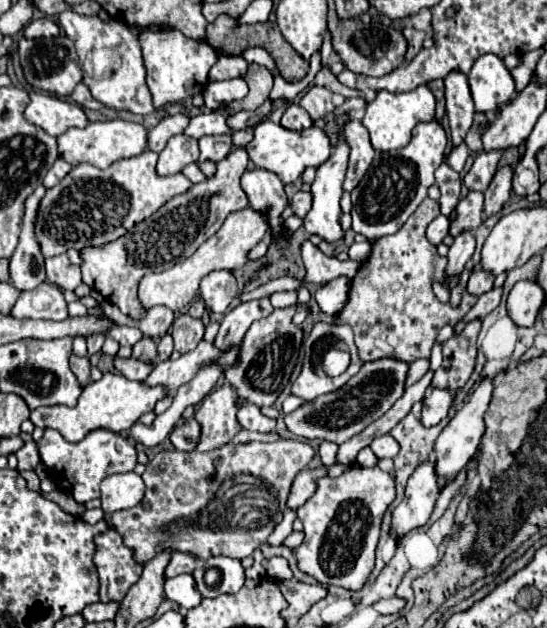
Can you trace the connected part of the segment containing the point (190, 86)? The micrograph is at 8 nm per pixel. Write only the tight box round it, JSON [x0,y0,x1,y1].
[140,29,218,107]

